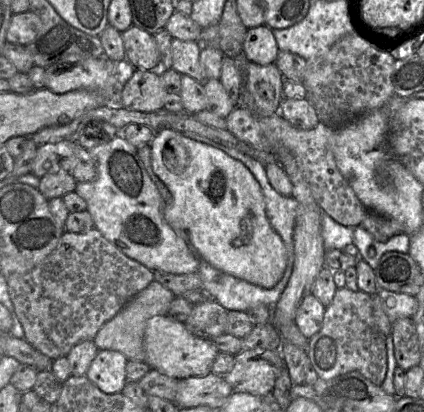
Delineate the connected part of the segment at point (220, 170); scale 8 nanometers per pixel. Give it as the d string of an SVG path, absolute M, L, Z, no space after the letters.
M171 128L156 131L149 144L153 171L171 195L163 210L167 224L213 267L263 288L274 287L285 272L287 253L266 216L263 192L251 171L222 150Z

